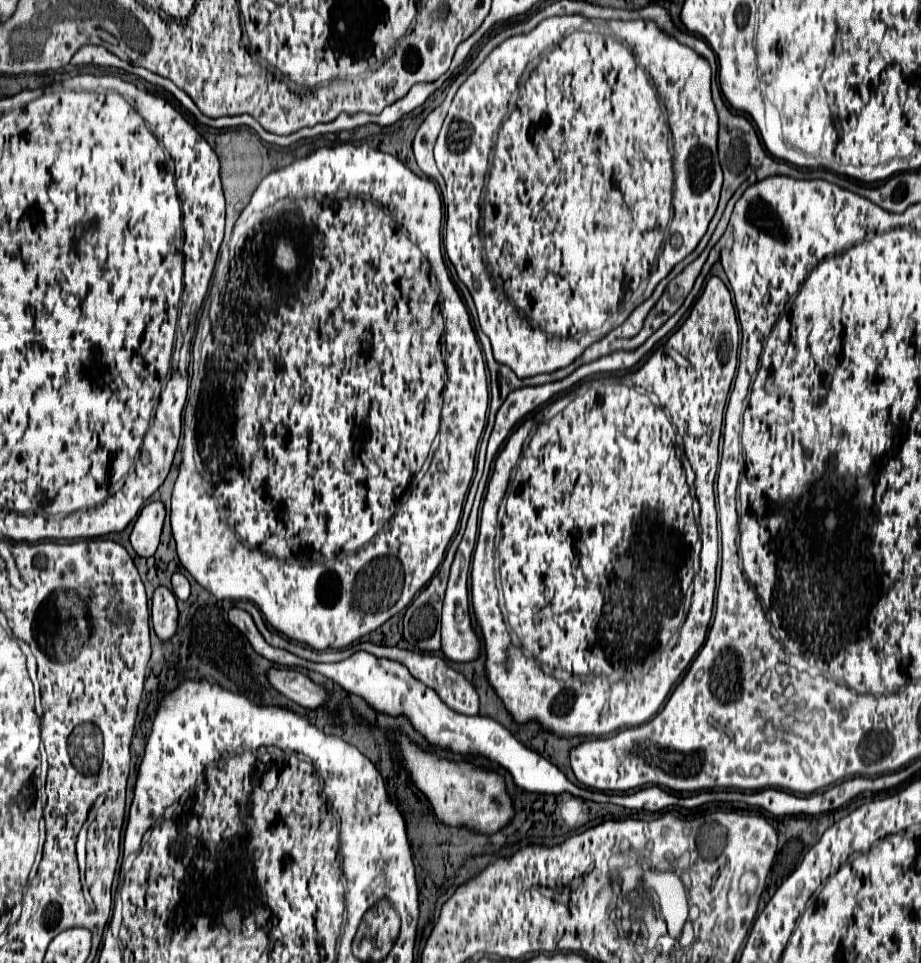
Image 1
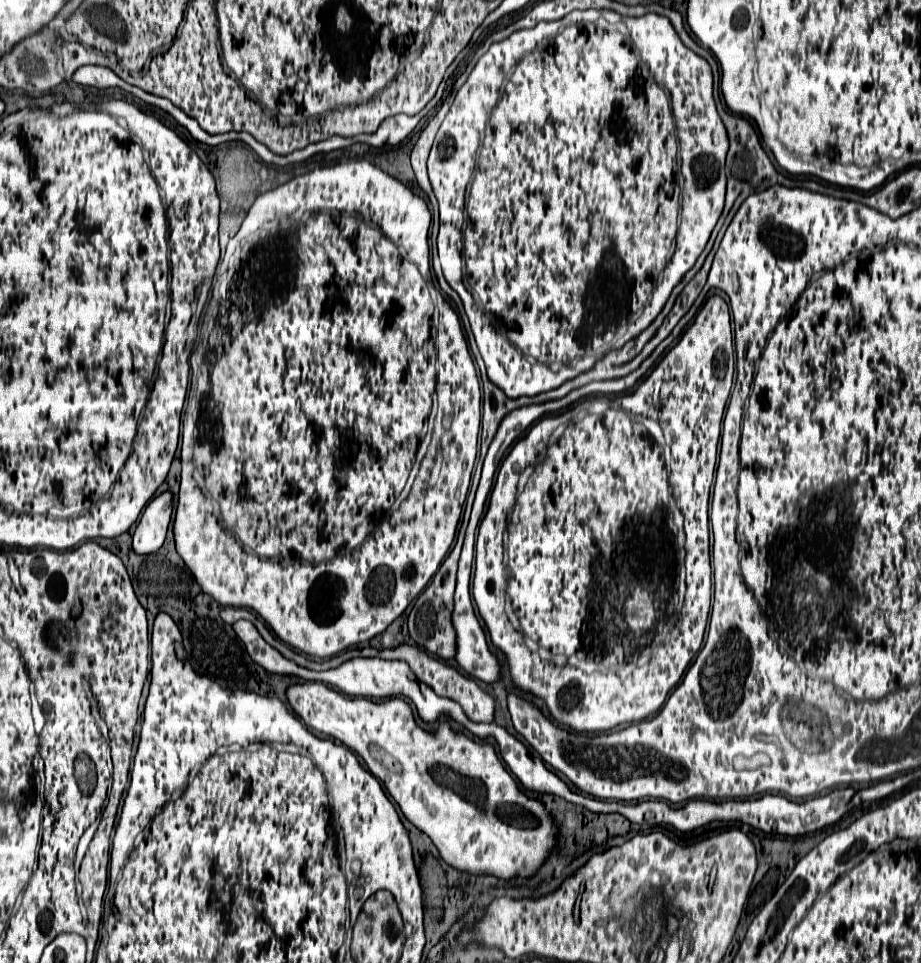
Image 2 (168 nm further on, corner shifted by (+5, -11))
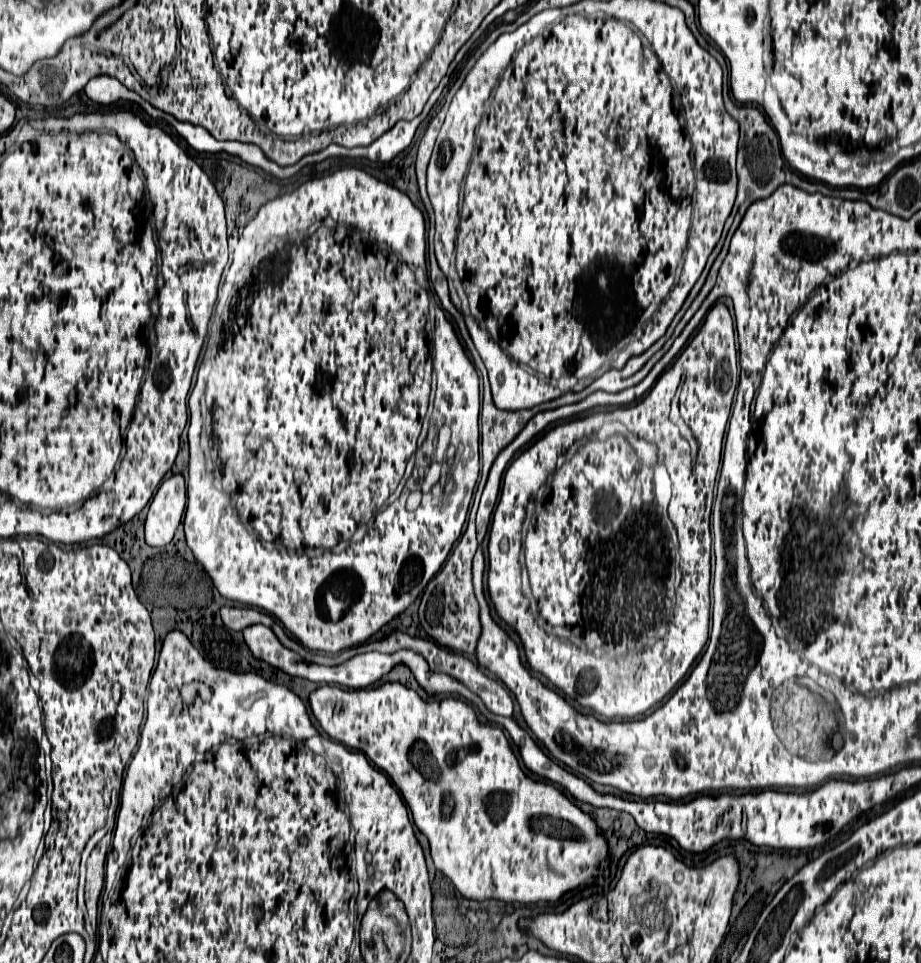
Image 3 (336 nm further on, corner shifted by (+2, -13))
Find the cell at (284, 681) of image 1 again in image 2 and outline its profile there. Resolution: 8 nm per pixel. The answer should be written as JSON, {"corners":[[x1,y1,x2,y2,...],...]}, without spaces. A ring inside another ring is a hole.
{"corners":[[321,682,293,684,285,690,285,694,293,712,309,728,337,738,365,760,369,772,385,784,387,792,399,804,407,820,433,840,441,858,449,866,475,874,495,874,499,878,513,878,515,874,531,876,551,852,557,836,553,818,545,812,541,802,527,798,517,788,515,778,501,764,493,744,481,744,463,734,457,734,451,730,449,722,441,722,435,734,425,732,417,724,411,706,403,698,389,698,377,704,367,698,351,698,339,694]]}

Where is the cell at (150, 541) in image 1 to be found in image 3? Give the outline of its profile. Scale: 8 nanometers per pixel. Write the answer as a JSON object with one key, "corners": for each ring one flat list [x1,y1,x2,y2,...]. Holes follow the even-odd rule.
{"corners":[[182,474,164,480,150,504,146,518,146,542,150,546,166,546,186,508,186,482]]}

